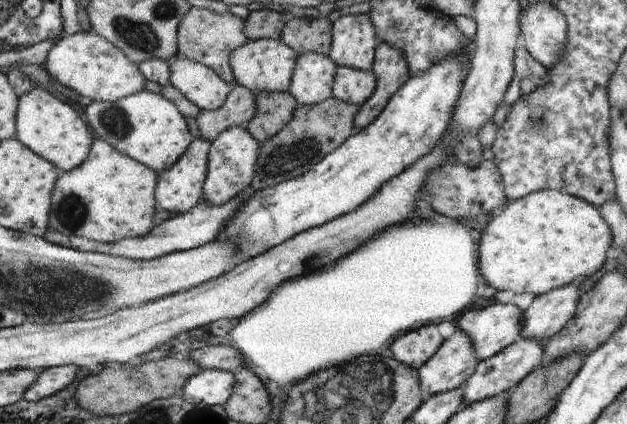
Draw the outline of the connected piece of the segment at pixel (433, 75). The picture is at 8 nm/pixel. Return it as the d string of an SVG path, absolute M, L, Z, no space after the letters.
M450 56L450 58L442 60L440 64L432 66L430 70L426 70L426 72L418 74L418 76L409 76L408 80L398 88L398 92L394 92L390 97L388 104L378 115L378 118L375 118L366 128L351 134L336 150L324 156L318 164L315 164L308 172L298 178L258 191L247 190L222 206L208 205L207 202L201 200L186 214L180 214L164 221L157 221L152 230L146 236L140 236L140 238L126 238L116 243L102 243L86 237L64 236L52 229L47 229L42 238L52 244L64 248L74 248L74 250L80 250L80 252L102 253L134 260L157 259L173 252L184 252L218 240L218 242L234 244L237 250L236 261L254 258L254 256L270 250L273 246L282 244L282 242L294 235L306 232L310 228L322 226L339 216L358 210L390 178L400 176L416 160L430 154L436 148L438 140L448 131L452 113L468 70L469 68L464 64L464 60L460 60L458 56Z

